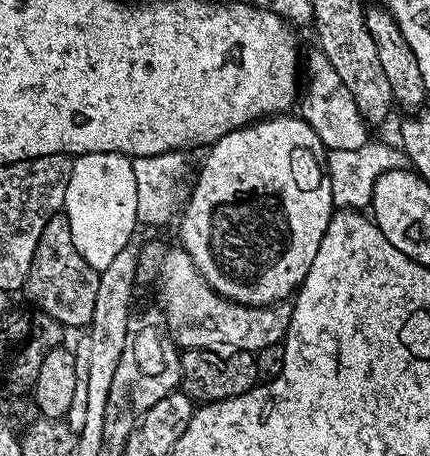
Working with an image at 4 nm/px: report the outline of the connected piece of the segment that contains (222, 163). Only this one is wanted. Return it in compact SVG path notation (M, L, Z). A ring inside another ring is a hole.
M281 113L229 131L211 144L206 154L180 219L179 246L194 261L201 277L224 299L251 307L287 300L310 273L334 210L326 148L318 133L305 119Z

